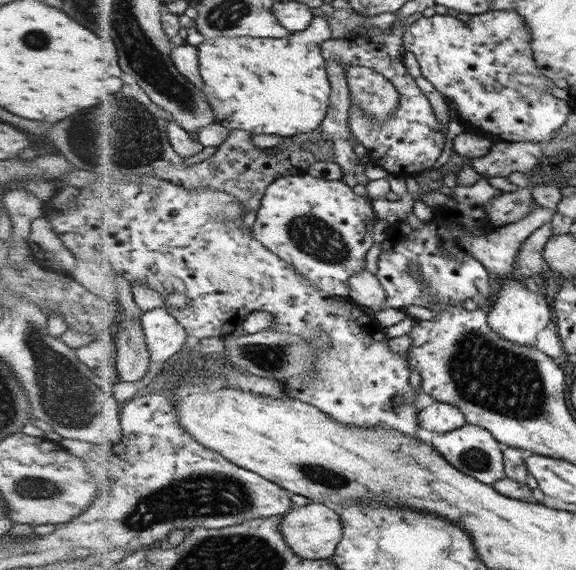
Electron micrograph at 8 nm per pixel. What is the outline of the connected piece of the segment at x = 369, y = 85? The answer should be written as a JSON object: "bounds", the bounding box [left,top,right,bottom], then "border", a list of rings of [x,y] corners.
{"bounds":[348,66,399,121],"border":[[[348,66],[349,98],[367,115],[384,121],[398,110],[399,90],[395,84],[369,67]]]}

